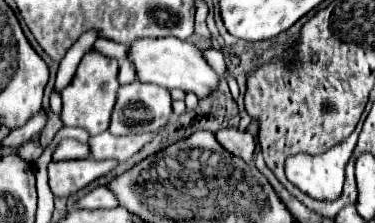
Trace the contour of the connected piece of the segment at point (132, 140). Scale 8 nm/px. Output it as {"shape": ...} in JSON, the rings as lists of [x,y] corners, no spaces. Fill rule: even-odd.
{"shape":[[[157,130],[157,132],[147,132],[147,134],[133,134],[133,136],[111,136],[109,132],[103,132],[103,134],[93,136],[93,138],[89,140],[89,146],[91,146],[91,158],[97,158],[97,160],[113,158],[113,160],[123,162],[123,160],[131,158],[133,154],[137,154],[137,152],[139,152],[145,144],[149,144],[159,132],[161,132],[161,130]]]}

